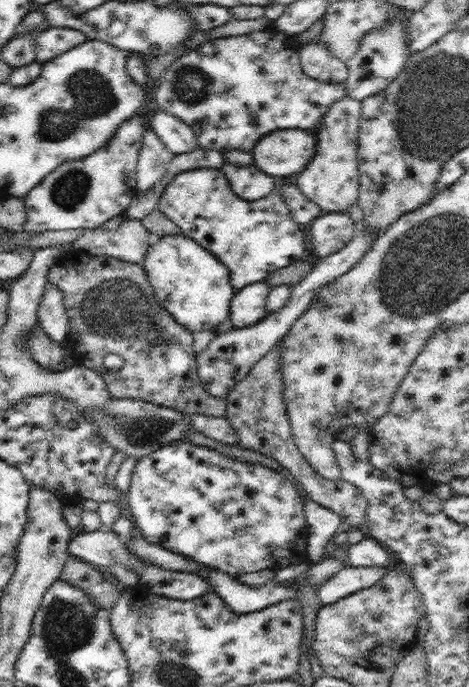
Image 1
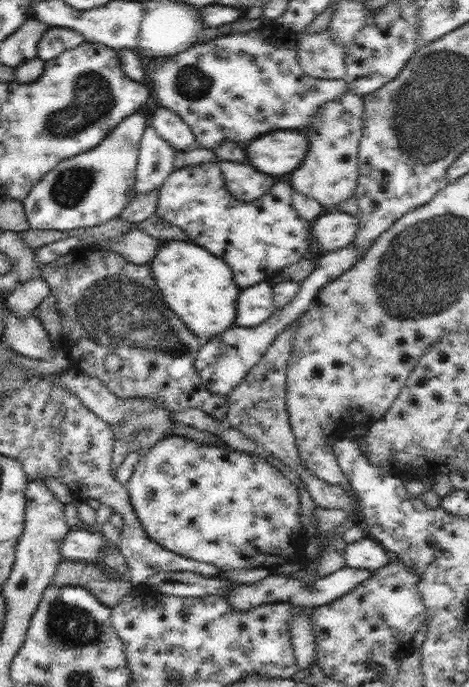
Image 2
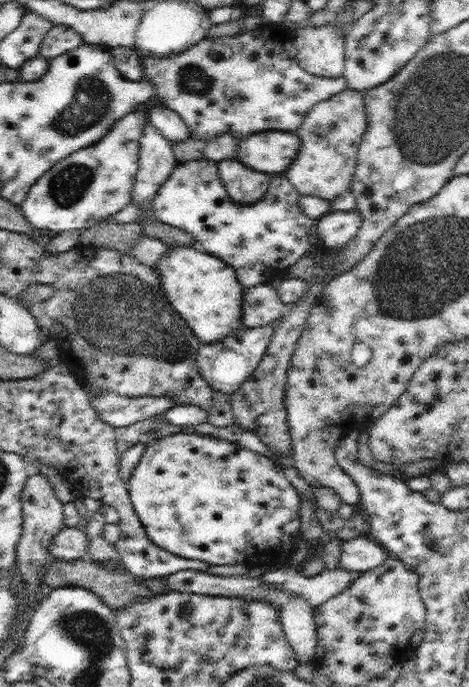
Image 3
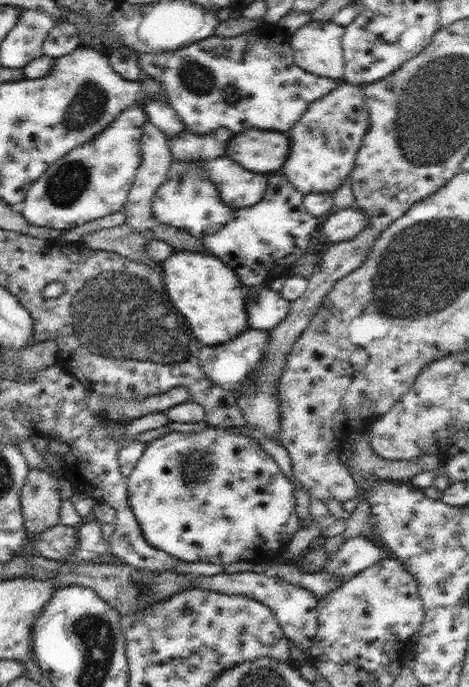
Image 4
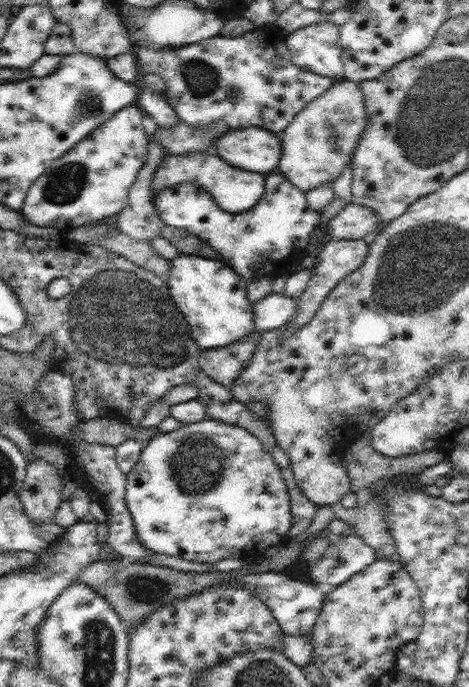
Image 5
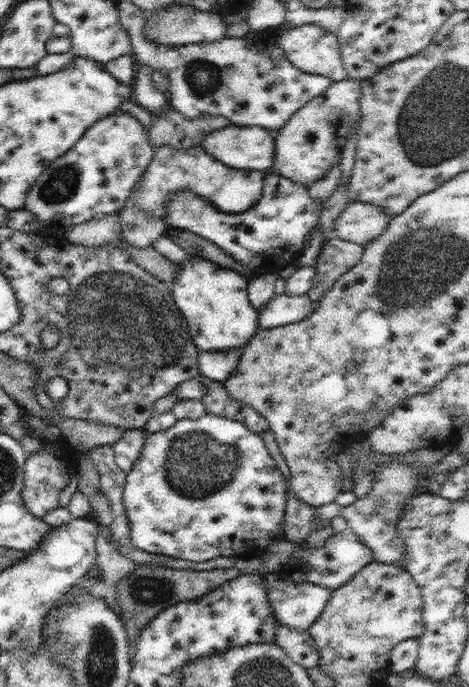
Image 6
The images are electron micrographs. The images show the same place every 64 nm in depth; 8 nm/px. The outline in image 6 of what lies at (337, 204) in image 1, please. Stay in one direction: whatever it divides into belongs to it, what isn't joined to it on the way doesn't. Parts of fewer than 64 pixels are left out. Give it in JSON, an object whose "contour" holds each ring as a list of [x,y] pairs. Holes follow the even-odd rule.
{"contour":[[[346,78],[340,82],[332,82],[324,93],[295,111],[288,123],[274,133],[276,153],[272,170],[310,188],[332,166],[340,164],[343,147],[353,134],[353,129],[360,124],[360,97],[361,81]]]}

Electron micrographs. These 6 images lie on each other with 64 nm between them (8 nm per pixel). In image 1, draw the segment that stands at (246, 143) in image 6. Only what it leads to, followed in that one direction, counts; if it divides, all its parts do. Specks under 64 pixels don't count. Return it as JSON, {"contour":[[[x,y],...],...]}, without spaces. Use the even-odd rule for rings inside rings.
{"contour":[[[304,129],[275,130],[254,145],[253,165],[270,176],[288,176],[304,170],[316,153],[318,135]]]}

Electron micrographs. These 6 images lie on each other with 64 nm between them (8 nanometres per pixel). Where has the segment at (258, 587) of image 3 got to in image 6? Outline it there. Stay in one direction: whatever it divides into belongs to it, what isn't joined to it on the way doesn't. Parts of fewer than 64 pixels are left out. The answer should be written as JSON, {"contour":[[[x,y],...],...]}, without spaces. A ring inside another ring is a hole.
{"contour":[[[276,572],[262,575],[266,591],[268,591],[268,601],[270,607],[275,612],[276,620],[293,631],[308,631],[313,623],[324,610],[328,600],[330,600],[331,589],[304,582],[296,582],[292,578],[280,578]]]}

